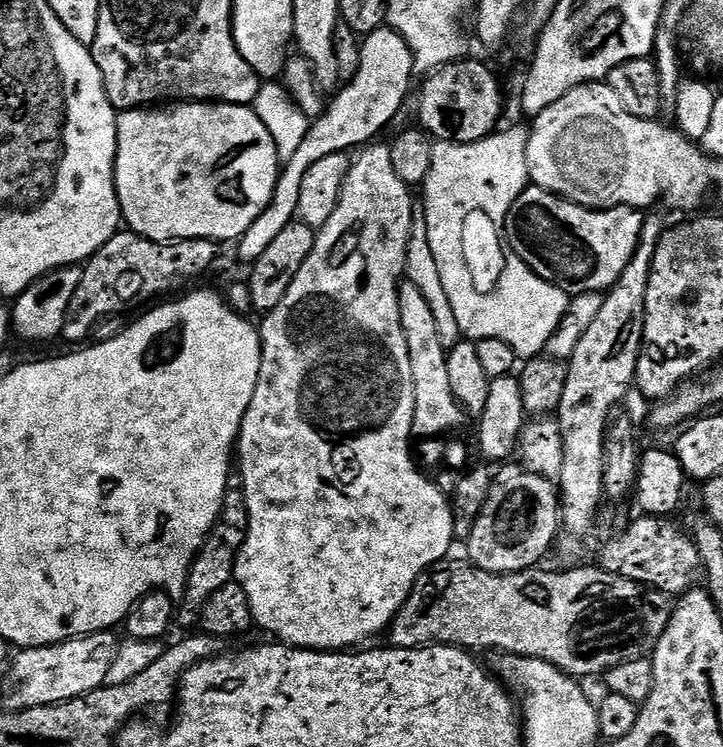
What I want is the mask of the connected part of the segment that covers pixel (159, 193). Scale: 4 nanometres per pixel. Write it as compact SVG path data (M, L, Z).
M172 102L167 106L129 108L121 111L116 118L116 193L120 199L120 215L123 223L131 231L144 236L147 240L171 242L174 240L223 240L239 241L250 230L254 218L266 210L276 189L276 180L282 171L282 161L270 138L270 130L262 126L255 107L247 104L222 104L219 102Z

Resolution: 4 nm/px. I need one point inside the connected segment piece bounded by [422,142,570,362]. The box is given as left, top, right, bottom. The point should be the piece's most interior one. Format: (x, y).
(493, 293)

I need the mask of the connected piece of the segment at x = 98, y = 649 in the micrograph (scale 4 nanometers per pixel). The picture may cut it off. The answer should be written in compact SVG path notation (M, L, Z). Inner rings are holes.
M112 630L95 632L60 644L47 644L45 648L17 651L10 664L12 673L8 680L12 683L12 693L8 696L7 707L19 710L61 704L82 694L90 694L95 688L105 687L106 674L110 674L110 666L114 666L114 658L118 658L122 643L121 637L116 637L116 634Z

